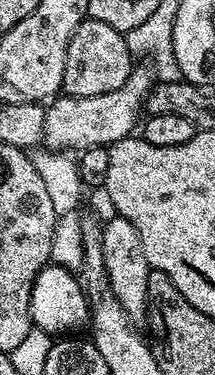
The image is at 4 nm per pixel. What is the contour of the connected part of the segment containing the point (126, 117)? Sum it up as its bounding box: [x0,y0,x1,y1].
[44,66,154,150]

